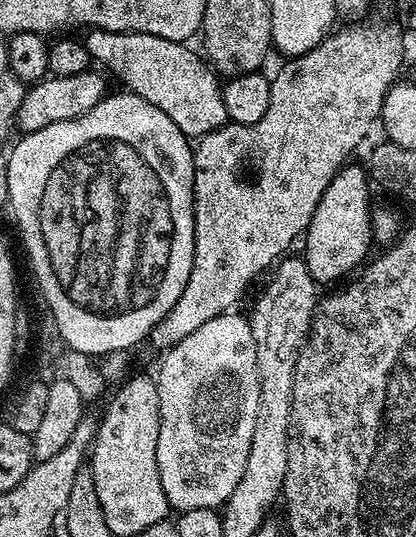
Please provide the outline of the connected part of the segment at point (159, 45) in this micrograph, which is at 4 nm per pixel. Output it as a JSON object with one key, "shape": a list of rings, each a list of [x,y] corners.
{"shape":[[[101,28],[85,31],[82,39],[90,58],[97,65],[105,64],[124,83],[121,85],[127,91],[150,102],[150,106],[158,106],[158,110],[162,110],[162,114],[166,114],[166,118],[170,118],[170,122],[174,122],[174,126],[178,126],[178,130],[182,130],[184,136],[199,138],[210,134],[215,128],[224,127],[228,120],[228,111],[224,105],[224,89],[221,81],[211,63],[205,62],[199,51],[191,52],[187,43],[158,38],[154,34],[111,32]]]}

